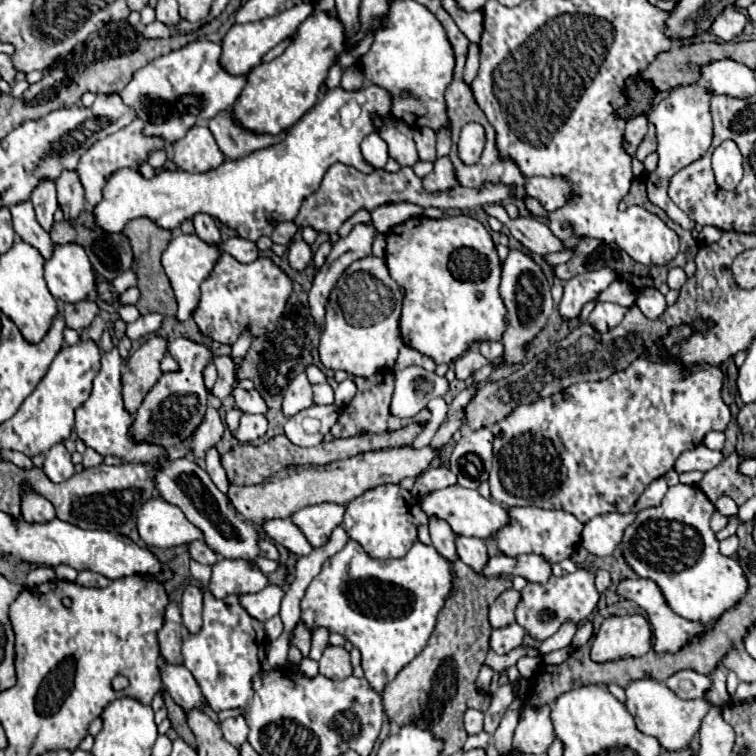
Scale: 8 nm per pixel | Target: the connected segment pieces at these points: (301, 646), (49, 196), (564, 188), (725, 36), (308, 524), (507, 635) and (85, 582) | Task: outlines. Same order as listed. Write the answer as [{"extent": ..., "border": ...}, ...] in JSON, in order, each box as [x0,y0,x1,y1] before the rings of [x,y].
[{"extent":[292,622,310,656],"border":[[[300,622],[294,630],[296,630],[296,634],[292,636],[292,644],[306,656],[310,650],[310,630],[308,630],[308,626],[300,626]]]},{"extent":[32,180,58,230],"border":[[[40,180],[40,184],[32,192],[32,204],[36,210],[36,220],[44,230],[50,230],[54,222],[54,212],[58,210],[56,184],[54,180]]]},{"extent":[524,176,574,212],"border":[[[564,176],[526,178],[524,196],[526,198],[536,198],[544,206],[544,210],[548,210],[548,212],[566,206],[574,198],[572,184]]]},{"extent":[708,8,746,40],"border":[[[724,8],[716,20],[712,22],[712,26],[708,28],[710,34],[722,38],[722,40],[734,40],[738,34],[742,34],[746,26],[746,16],[734,8]]]},{"extent":[290,502,346,548],"border":[[[324,502],[294,512],[290,520],[302,530],[302,534],[314,548],[322,548],[330,540],[334,528],[342,524],[344,510],[346,506]]]},{"extent":[490,622,524,654],"border":[[[516,622],[504,626],[504,628],[496,628],[492,630],[490,634],[490,648],[496,652],[496,654],[508,654],[510,650],[518,648],[522,644],[522,638],[524,638],[524,628]]]},{"extent":[76,570,110,588],"border":[[[82,570],[82,572],[78,572],[76,584],[80,584],[80,586],[100,586],[100,588],[104,588],[104,586],[110,584],[110,580],[104,578],[102,574],[96,574],[96,572],[90,572],[90,570]]]}]

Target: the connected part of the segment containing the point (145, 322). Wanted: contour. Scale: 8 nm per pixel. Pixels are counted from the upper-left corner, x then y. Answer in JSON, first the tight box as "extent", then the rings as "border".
{"extent":[126,314,162,340],"border":[[[148,314],[148,316],[140,316],[136,322],[126,324],[126,334],[130,340],[138,340],[144,334],[154,334],[162,324],[162,316],[160,314]]]}

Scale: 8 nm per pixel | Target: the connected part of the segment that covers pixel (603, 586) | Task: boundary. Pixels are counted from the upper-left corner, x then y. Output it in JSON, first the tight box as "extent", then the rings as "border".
{"extent":[596,570,612,594],"border":[[[598,570],[598,572],[596,572],[596,590],[598,590],[600,594],[604,594],[604,592],[610,588],[610,584],[612,584],[610,572],[608,572],[608,570]]]}

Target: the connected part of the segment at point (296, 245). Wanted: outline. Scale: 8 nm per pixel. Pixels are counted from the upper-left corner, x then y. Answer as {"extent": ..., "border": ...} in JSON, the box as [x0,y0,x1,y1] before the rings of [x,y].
{"extent":[288,238,312,270],"border":[[[302,238],[292,240],[292,244],[288,246],[288,260],[290,260],[290,266],[294,270],[304,270],[306,264],[312,260],[310,246]]]}

